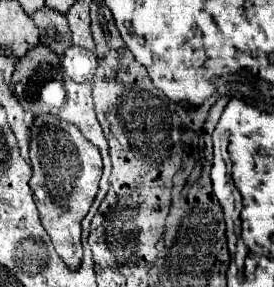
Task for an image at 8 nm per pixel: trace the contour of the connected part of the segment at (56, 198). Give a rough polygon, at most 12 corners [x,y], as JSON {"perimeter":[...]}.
{"perimeter":[[58,115],[30,127],[40,223],[74,271],[102,177],[98,147]]}

